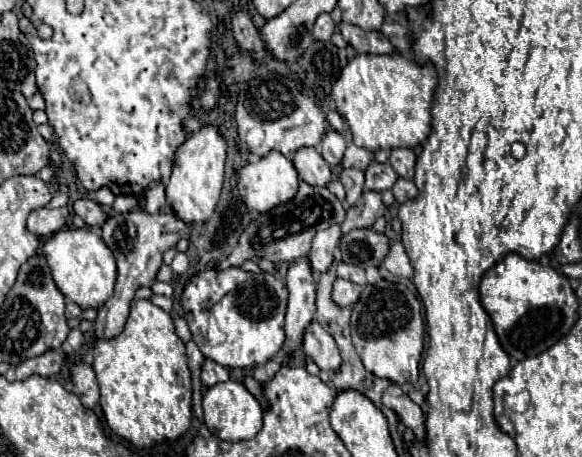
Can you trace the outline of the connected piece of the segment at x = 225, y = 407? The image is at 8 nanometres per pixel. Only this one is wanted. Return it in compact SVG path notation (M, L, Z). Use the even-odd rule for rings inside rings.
M223 381L213 387L209 387L203 395L203 419L207 429L223 439L223 441L243 441L243 439L253 439L257 431L263 425L263 409L259 401L245 389L243 383L237 381Z

